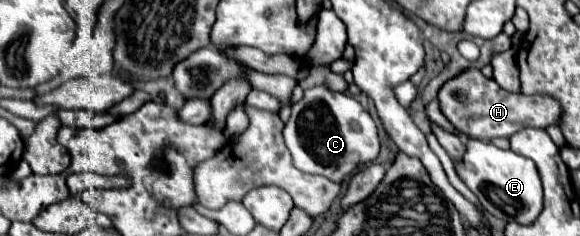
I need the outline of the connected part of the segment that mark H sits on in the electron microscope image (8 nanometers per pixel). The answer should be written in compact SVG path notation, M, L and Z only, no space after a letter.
M467 68L447 80L439 90L439 104L445 118L467 138L491 141L491 138L510 138L521 128L547 128L549 124L557 124L561 116L559 102L553 102L549 96L525 96L513 94L503 88L493 78L485 78L481 70Z

